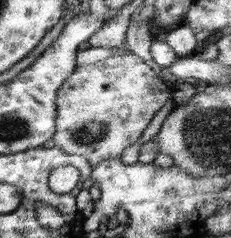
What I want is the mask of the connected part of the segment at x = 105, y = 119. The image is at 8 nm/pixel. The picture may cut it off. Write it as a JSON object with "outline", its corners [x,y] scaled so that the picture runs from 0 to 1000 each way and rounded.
{"outline":[[[528,189],[511,206],[485,206],[502,223],[485,239],[398,273],[333,277],[247,395],[251,542],[238,550],[238,580],[225,592],[303,651],[364,655],[398,702],[472,668],[519,668],[528,634],[545,618],[580,609],[623,567],[623,550],[658,517],[667,483],[736,416],[736,382],[719,374],[719,357],[693,340],[693,324],[632,273],[615,244],[550,218],[511,231],[519,214],[541,210],[554,206]]]}

